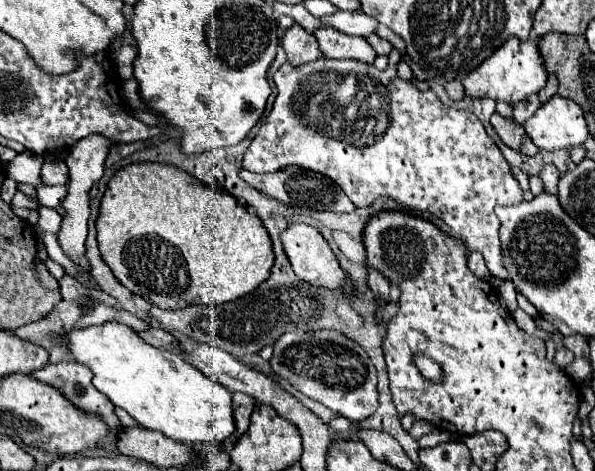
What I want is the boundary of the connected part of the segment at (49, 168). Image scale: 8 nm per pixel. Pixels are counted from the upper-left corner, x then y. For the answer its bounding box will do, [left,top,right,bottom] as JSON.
[41,161,67,184]

